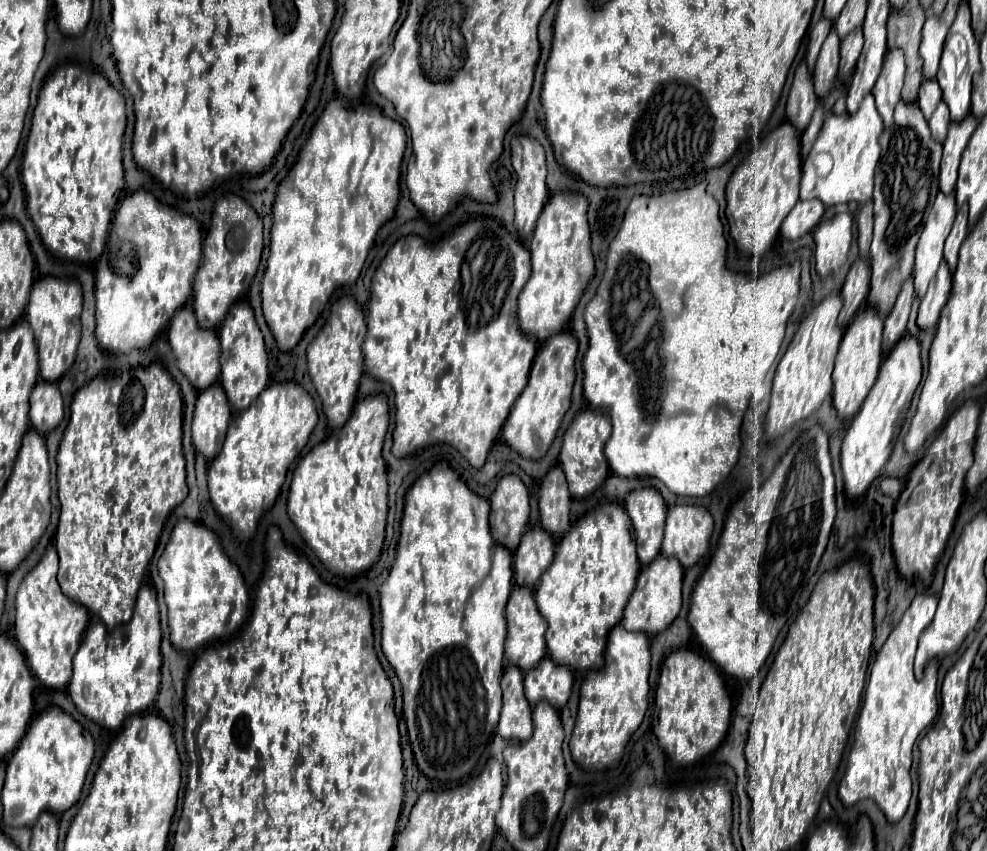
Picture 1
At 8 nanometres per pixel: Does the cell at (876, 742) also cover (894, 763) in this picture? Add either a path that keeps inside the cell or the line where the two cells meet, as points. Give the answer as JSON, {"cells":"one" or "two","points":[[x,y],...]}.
{"cells":"one","points":[[896,762]]}

